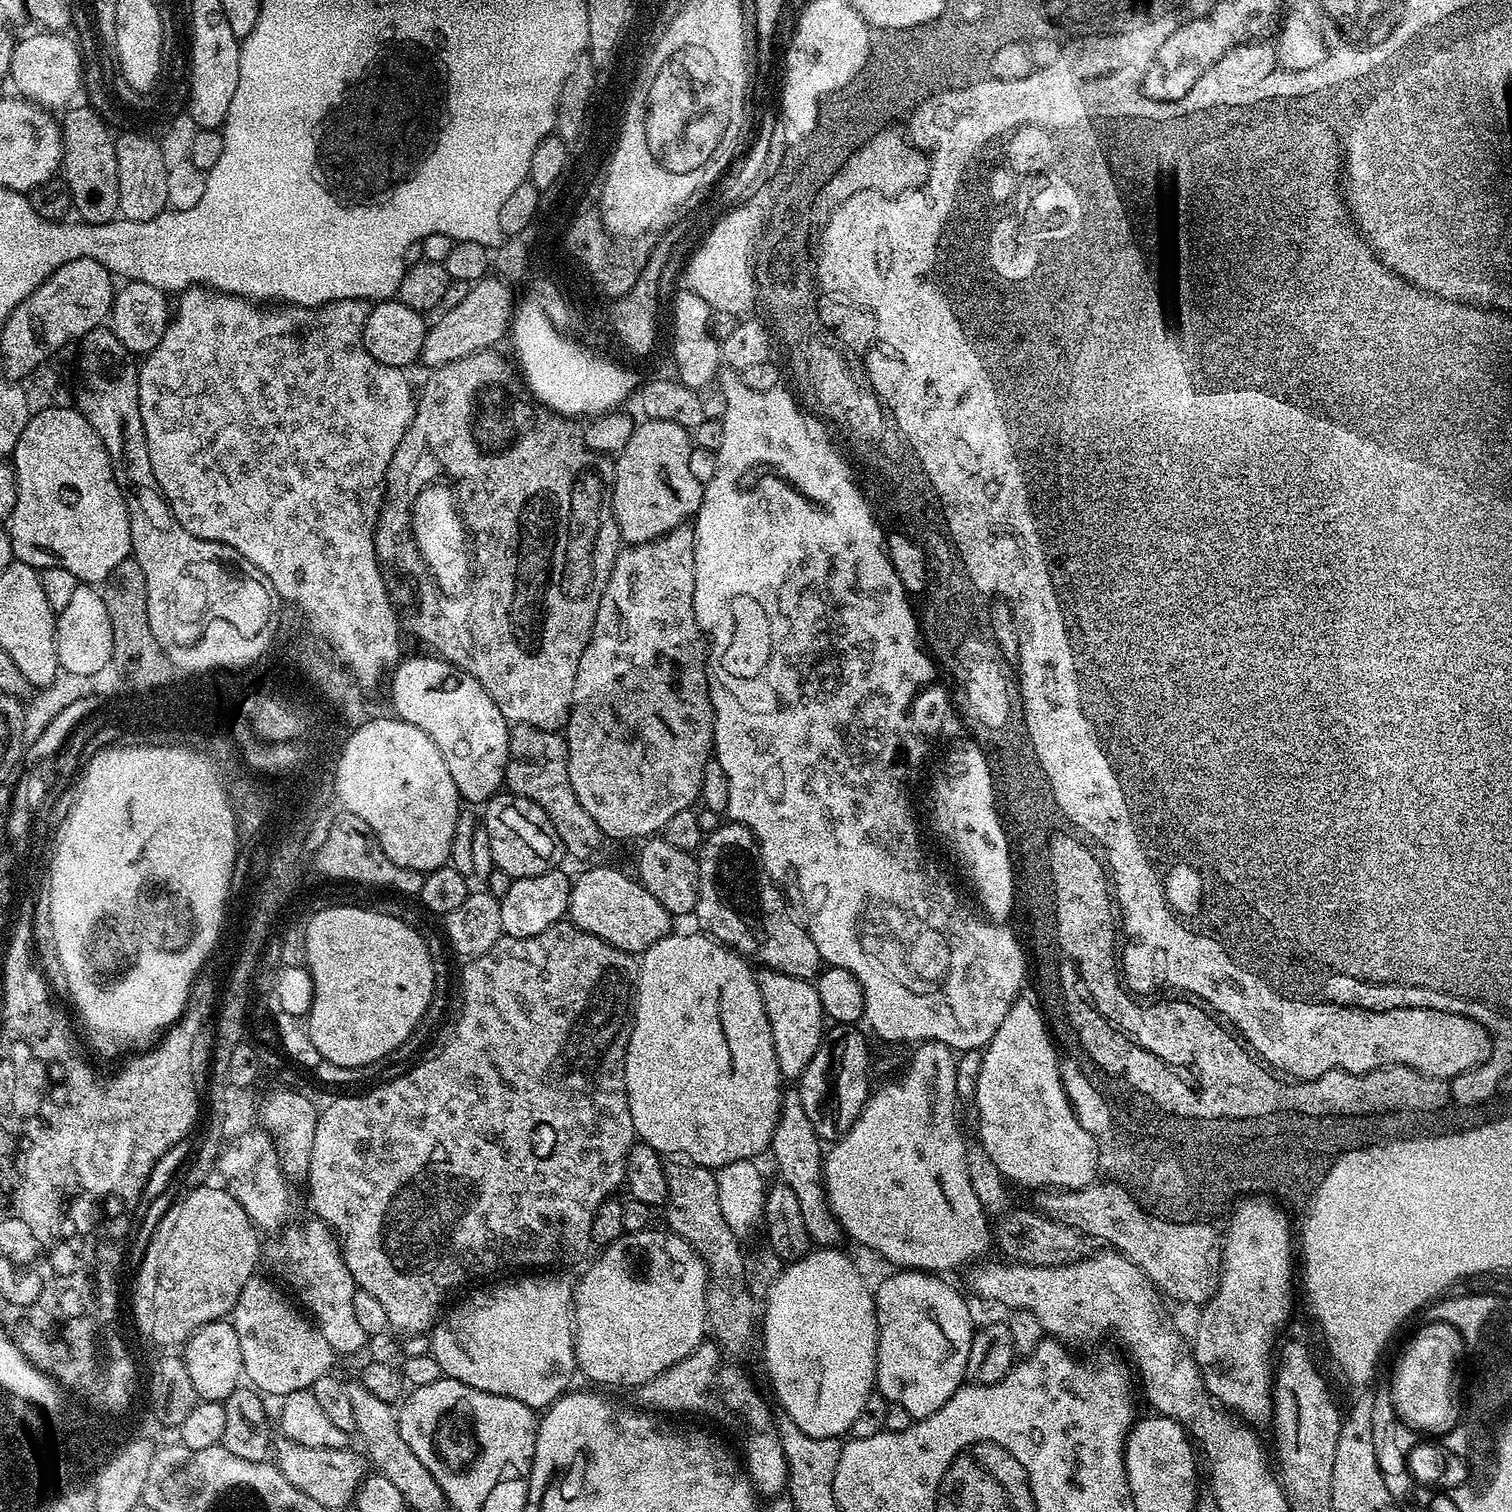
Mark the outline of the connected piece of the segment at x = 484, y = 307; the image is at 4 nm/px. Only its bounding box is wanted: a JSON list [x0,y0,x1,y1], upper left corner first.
[419,278,514,369]

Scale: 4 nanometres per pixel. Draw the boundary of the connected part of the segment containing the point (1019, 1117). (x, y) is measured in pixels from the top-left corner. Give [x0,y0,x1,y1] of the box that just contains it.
[976,998,1098,1190]

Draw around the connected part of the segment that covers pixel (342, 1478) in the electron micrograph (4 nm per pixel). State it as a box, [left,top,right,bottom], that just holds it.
[274,1439,370,1510]

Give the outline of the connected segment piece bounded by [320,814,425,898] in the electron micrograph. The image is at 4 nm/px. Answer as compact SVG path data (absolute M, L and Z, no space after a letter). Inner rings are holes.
M347 814L337 815L333 825L330 826L327 841L328 844L325 844L320 862L321 867L327 869L328 873L335 873L336 876L356 877L358 880L375 881L381 884L384 890L393 888L394 891L401 892L404 896L419 897L425 873L398 866L398 862L390 862L390 858L386 858L375 836L365 831L362 818Z

